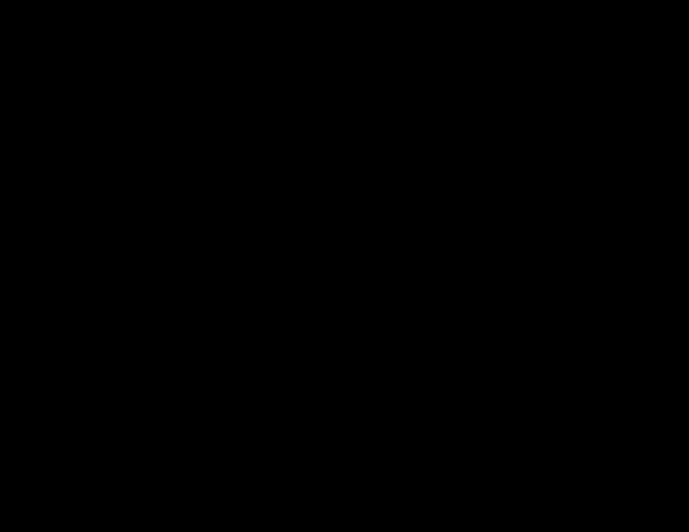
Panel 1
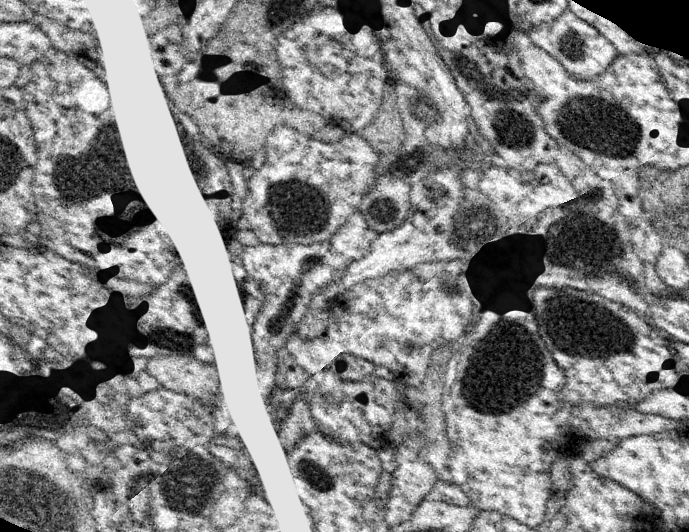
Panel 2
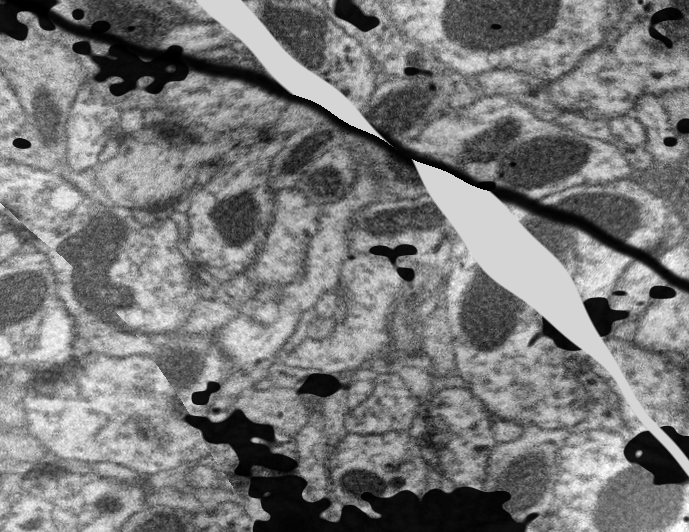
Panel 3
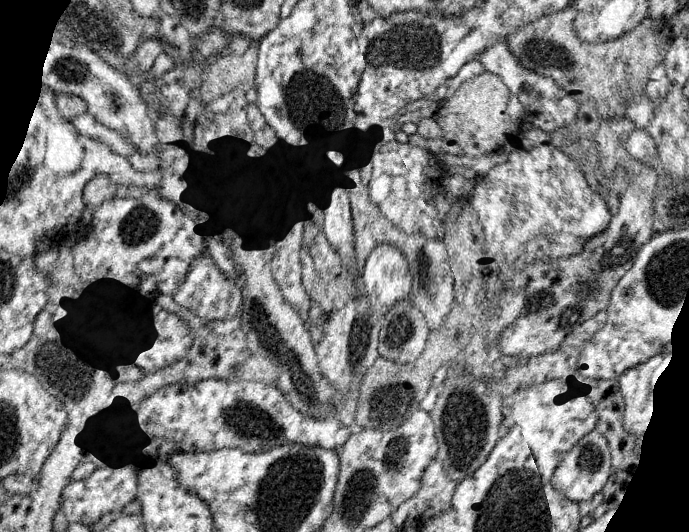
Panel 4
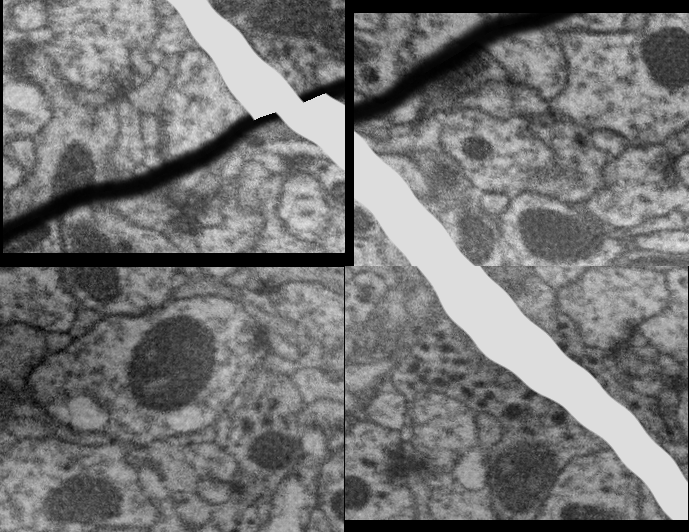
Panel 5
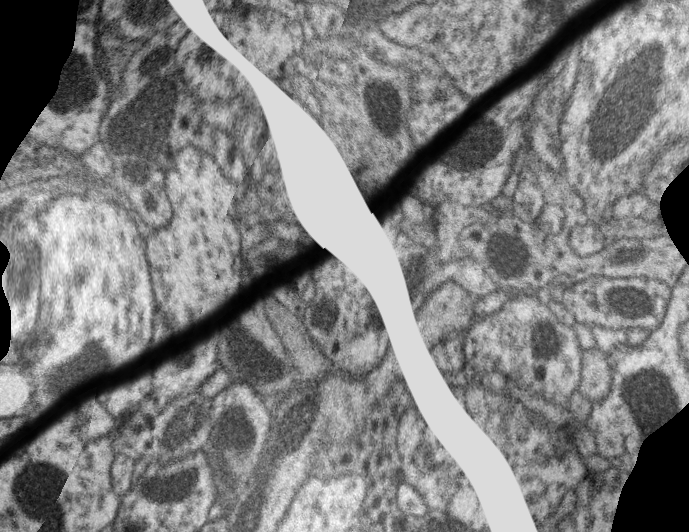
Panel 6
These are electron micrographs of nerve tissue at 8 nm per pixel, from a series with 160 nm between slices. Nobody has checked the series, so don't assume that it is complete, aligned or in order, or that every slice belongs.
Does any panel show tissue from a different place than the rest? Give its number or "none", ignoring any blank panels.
none

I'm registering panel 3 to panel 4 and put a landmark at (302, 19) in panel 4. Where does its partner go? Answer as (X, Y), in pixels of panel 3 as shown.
(110, 443)

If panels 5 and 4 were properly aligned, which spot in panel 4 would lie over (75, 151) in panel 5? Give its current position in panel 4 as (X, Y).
(547, 56)

